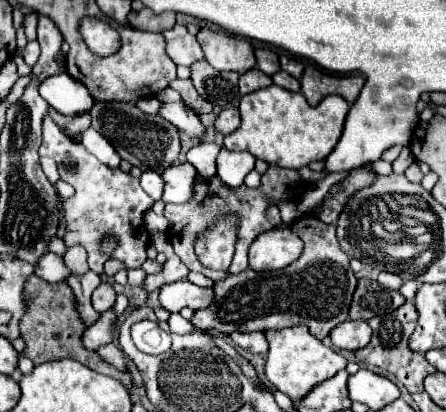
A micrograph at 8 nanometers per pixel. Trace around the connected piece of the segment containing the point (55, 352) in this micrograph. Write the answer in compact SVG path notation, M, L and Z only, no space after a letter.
M32 274L24 286L24 298L26 298L28 310L20 322L20 334L26 342L22 356L30 358L34 364L44 364L48 360L58 360L58 358L74 358L74 360L90 366L98 374L116 378L120 384L124 384L126 390L130 390L130 392L134 390L134 378L130 372L122 372L122 370L114 368L112 364L104 362L98 356L98 352L84 348L82 336L86 332L86 324L80 318L78 302L76 302L72 288L68 284L64 284L64 282L62 284L48 284L42 278L38 278L36 274Z

